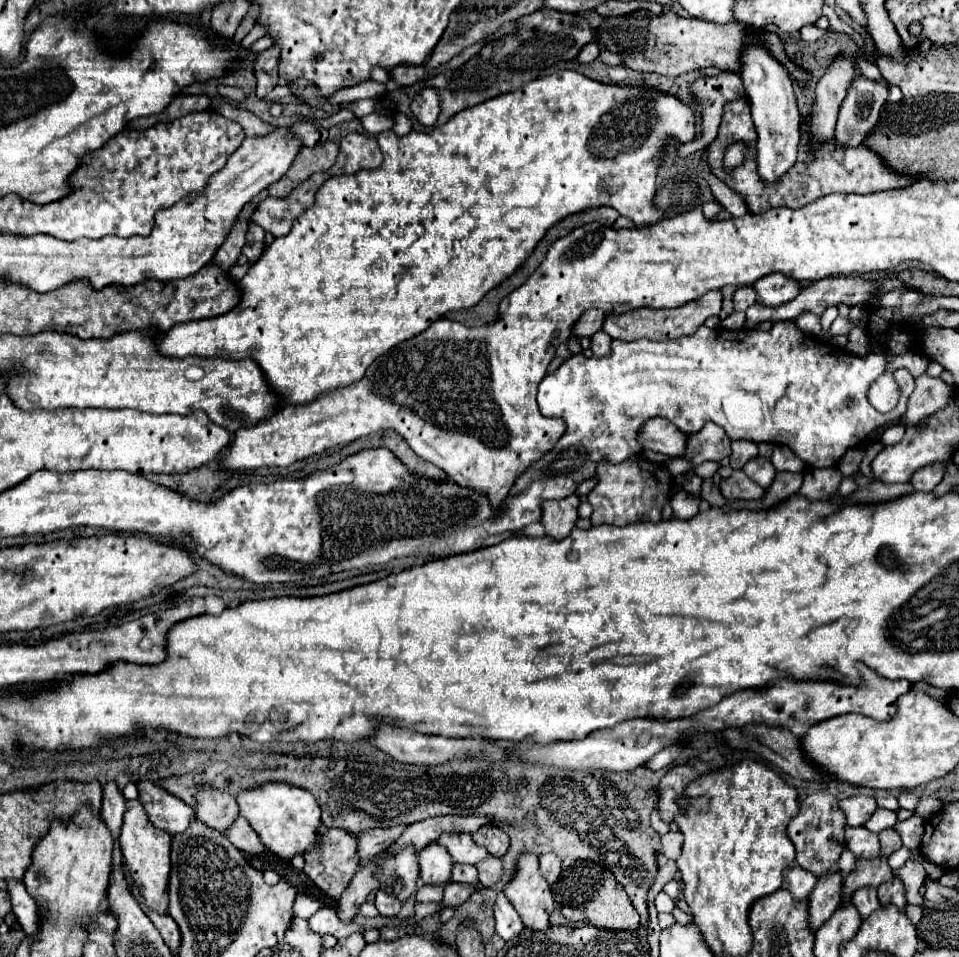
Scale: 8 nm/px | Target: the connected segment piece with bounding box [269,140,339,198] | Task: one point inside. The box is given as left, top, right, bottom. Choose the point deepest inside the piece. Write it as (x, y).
(320, 158)

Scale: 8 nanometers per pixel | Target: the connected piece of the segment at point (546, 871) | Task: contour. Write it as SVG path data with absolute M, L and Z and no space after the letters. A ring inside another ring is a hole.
M543 854L543 856L539 858L539 862L541 862L541 872L543 872L543 876L547 878L549 884L553 884L553 882L557 880L559 872L561 872L561 860L559 860L555 854Z

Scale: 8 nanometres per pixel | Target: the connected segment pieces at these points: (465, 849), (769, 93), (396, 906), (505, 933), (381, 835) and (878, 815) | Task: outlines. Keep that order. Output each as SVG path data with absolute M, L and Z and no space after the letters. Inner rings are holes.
M451 832L451 834L441 834L439 844L445 846L455 862L465 862L465 864L477 864L477 860L483 860L489 856L489 852L481 846L477 846L471 838L471 834L465 832Z
M755 40L741 54L741 78L745 86L745 94L751 102L751 114L755 122L755 130L759 134L757 140L757 170L765 182L775 182L781 178L797 160L797 144L801 138L799 132L799 108L793 94L793 82L785 68L769 56L769 52Z
M379 890L377 898L375 898L375 906L377 906L379 914L383 914L383 916L397 916L403 904L395 896L389 896L389 894Z
M503 892L497 894L493 914L495 914L495 932L503 940L511 940L519 932L523 932L523 922L519 918L517 910L513 908L513 904L509 902L509 898Z
M393 826L393 828L373 828L357 834L357 856L359 866L365 866L373 856L389 848L401 834L405 826Z
M877 808L877 810L871 814L871 818L865 822L865 828L867 828L867 830L871 830L871 832L881 832L881 830L891 828L895 822L897 822L895 812Z

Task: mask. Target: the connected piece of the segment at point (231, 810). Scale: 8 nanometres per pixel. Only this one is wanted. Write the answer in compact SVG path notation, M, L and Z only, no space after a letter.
M203 786L197 790L195 814L203 824L209 824L209 828L217 828L219 832L225 832L239 814L239 808L229 792Z

